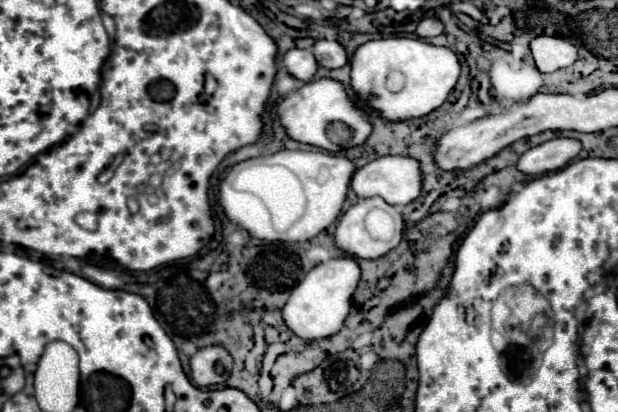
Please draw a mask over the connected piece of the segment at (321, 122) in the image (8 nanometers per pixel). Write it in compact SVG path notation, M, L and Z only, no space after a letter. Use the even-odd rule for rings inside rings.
M332 78L308 82L302 88L298 88L296 92L292 92L286 100L282 100L278 104L278 116L280 116L282 126L286 128L286 132L292 140L312 144L316 148L324 148L330 152L338 152L338 150L348 148L348 146L360 146L372 134L372 124L370 124L366 112L348 96L346 88L338 80L332 80ZM332 122L344 122L352 130L352 138L348 144L338 146L328 138L326 128Z

